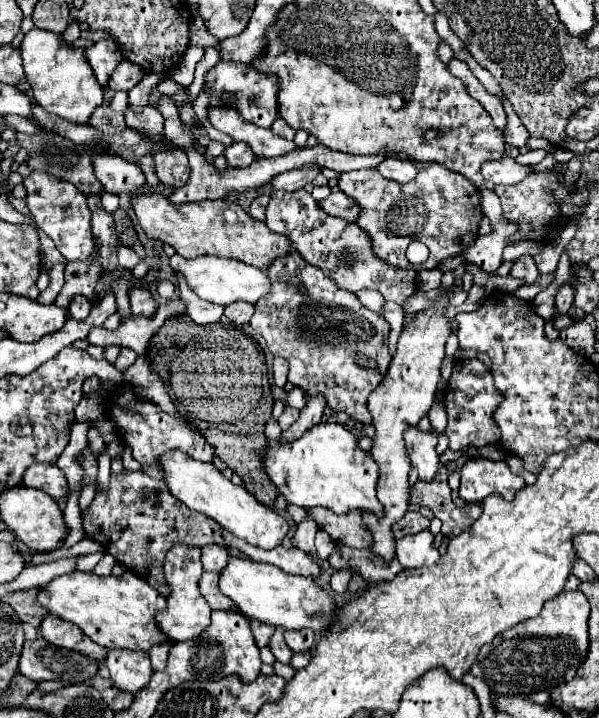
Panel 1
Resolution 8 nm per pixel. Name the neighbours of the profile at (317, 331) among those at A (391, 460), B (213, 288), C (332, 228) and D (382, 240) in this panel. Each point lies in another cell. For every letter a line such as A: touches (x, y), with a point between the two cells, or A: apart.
A: touches (374, 388)
B: touches (268, 290)
C: touches (323, 273)
D: apart

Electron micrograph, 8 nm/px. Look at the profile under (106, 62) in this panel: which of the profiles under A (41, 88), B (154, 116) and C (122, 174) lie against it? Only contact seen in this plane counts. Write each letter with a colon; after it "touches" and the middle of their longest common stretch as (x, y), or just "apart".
A: touches (92, 69)
B: apart
C: apart

